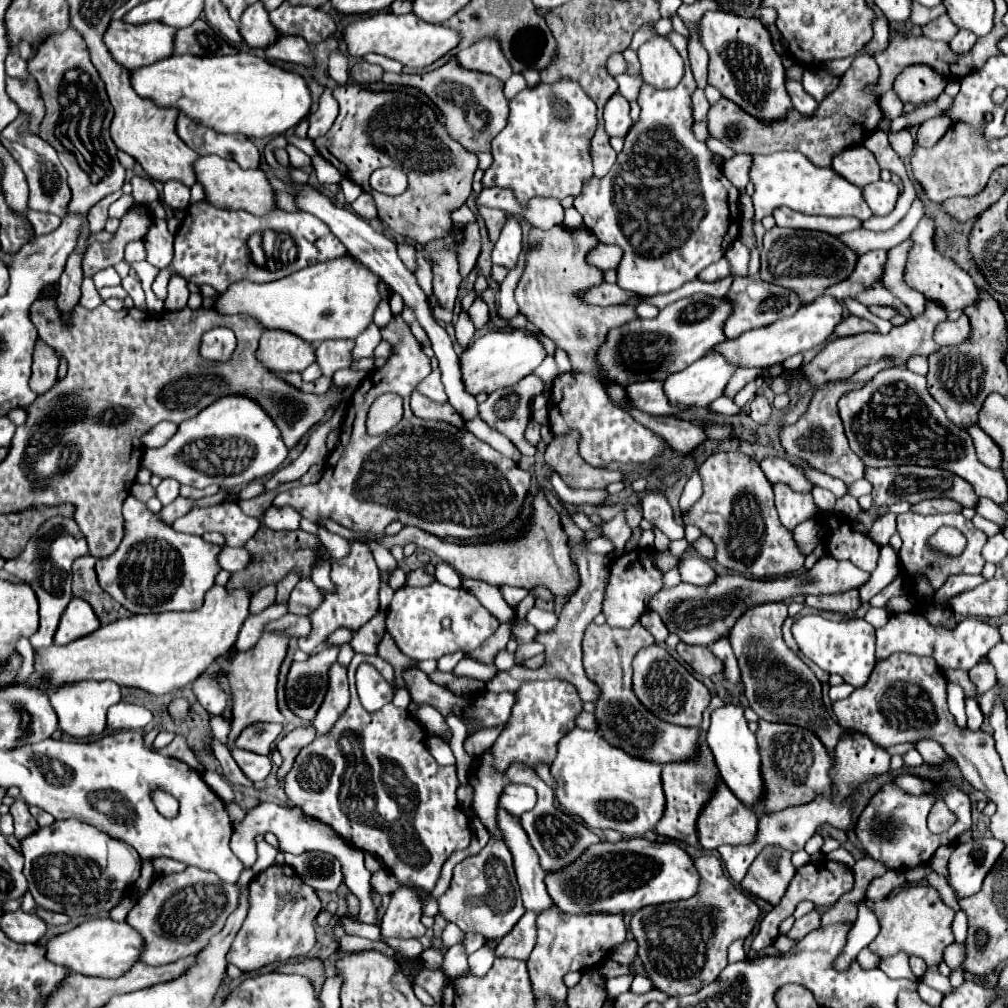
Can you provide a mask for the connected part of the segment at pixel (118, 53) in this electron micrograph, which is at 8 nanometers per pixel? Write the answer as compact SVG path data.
M111 21L107 33L105 33L105 45L109 47L111 55L127 69L141 69L145 65L153 65L173 53L173 41L175 41L177 29L171 25L163 25L159 21L141 23L141 25L129 25L125 21Z

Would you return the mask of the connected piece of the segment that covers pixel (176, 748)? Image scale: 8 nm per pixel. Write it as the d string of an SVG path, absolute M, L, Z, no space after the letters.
M175 738L170 745L161 749L160 753L171 758L179 759L199 772L203 769L189 748L185 738Z

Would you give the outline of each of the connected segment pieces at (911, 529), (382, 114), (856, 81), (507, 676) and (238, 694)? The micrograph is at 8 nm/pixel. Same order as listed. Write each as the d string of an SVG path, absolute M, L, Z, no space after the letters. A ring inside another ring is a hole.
M903 513L903 515L897 515L897 531L903 539L903 547L901 547L901 561L903 561L903 567L905 571L909 573L909 577L927 577L929 585L933 591L937 591L939 587L945 585L945 581L951 577L951 575L959 575L959 573L981 573L983 571L983 565L985 565L985 559L981 555L981 549L983 545L987 543L987 537L983 531L979 531L969 519L965 519L961 513L945 513L945 515L919 515L919 513ZM943 525L951 525L955 529L959 529L965 539L967 539L967 549L969 549L969 557L949 557L937 549L933 549L929 545L929 537Z
M339 85L333 89L333 95L339 103L339 115L329 129L327 135L315 139L317 151L331 161L345 177L349 177L353 183L357 183L363 191L371 193L377 205L379 219L395 233L401 233L403 237L411 237L417 243L425 245L435 239L447 237L451 231L451 213L465 205L467 197L471 195L471 183L473 173L479 165L479 159L475 153L467 151L461 143L457 143L445 129L445 125L437 119L437 111L433 105L423 103L417 95L411 95L407 91L371 91L361 85ZM379 167L399 167L409 177L409 187L405 193L391 197L375 191L369 185L369 177Z
M861 55L853 61L853 65L847 69L847 73L841 77L839 87L825 97L823 103L819 103L819 109L815 117L819 121L807 119L801 113L795 113L795 109L787 115L787 121L767 127L761 121L755 121L755 117L743 113L733 101L719 99L709 109L709 133L711 137L723 141L725 145L733 147L735 153L755 153L755 155L767 155L775 151L799 151L803 153L813 165L817 167L829 167L831 159L841 153L843 149L851 145L859 145L865 141L867 135L877 131L883 113L879 109L879 97L865 93L865 85L873 85L879 79L879 67L871 55Z
M583 537L577 545L567 541L569 551L573 555L573 561L579 567L581 589L579 589L579 593L571 601L565 603L565 607L563 607L563 611L559 615L559 623L557 623L555 631L551 631L551 633L538 632L535 638L535 641L545 645L545 655L547 655L545 665L541 669L513 667L509 671L497 671L495 677L485 681L485 689L487 691L493 691L493 693L495 691L511 691L511 693L515 693L515 689L519 689L519 685L523 681L531 681L531 679L563 679L563 681L571 681L579 689L579 695L581 695L583 701L595 703L599 699L599 695L601 695L599 687L593 681L589 681L589 677L583 673L583 665L581 665L581 639L583 639L583 633L585 633L587 625L593 621L593 617L602 612L603 585L607 581L607 569L611 565L611 561L605 555L589 553L587 551L587 543L589 543L587 537Z
M265 633L253 649L247 651L227 651L217 661L225 669L231 693L233 693L233 707L231 707L231 733L229 733L229 747L235 743L239 733L249 725L257 723L283 723L283 715L277 709L277 673L279 665L287 653L289 639L283 639L275 633Z

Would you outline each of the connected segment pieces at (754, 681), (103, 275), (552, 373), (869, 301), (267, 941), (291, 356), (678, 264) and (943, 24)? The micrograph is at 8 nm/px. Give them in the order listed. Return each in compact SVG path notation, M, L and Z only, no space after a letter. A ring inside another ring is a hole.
M761 603L749 607L729 631L729 641L735 651L741 669L741 681L745 687L745 697L749 707L759 715L759 719L775 723L803 725L811 729L829 751L835 749L839 737L847 733L839 723L831 719L821 701L821 681L815 673L785 645L781 635L781 625L787 619L787 603Z
M111 267L111 269L99 271L99 273L93 277L93 281L95 281L95 287L101 289L101 287L107 287L107 285L119 285L119 283L121 283L121 277L119 277L117 271Z
M545 357L545 361L541 363L541 367L538 367L535 370L535 374L541 377L543 381L551 383L551 381L559 375L558 368L555 361L553 361L553 357Z
M883 283L881 285L875 285L875 287L871 287L871 289L867 289L867 291L863 291L859 297L855 297L857 301L861 301L863 305L889 305L891 309L895 309L899 315L903 315L903 317L907 317L907 319L911 319L911 313L909 313L909 309L907 309L907 305L903 305L895 295L891 295L885 287L883 287Z
M271 865L259 873L249 885L249 911L235 935L227 961L241 971L257 971L271 963L305 957L317 943L313 921L321 911L321 901L315 891L303 885L291 867Z
M265 329L259 341L259 359L273 373L301 373L315 363L315 345L295 337L289 331Z
M671 31L669 39L673 47L685 61L685 75L679 87L657 91L649 85L641 87L639 107L641 117L639 123L631 127L625 137L625 147L617 155L615 165L605 177L589 177L583 185L583 191L575 199L575 209L583 215L585 225L597 233L603 243L613 243L623 249L623 259L617 267L617 285L637 295L659 295L679 289L683 283L697 279L697 275L719 261L729 243L739 235L739 219L737 219L737 197L739 191L733 183L723 175L719 167L711 163L711 153L705 143L697 141L693 135L693 117L691 117L691 93L695 91L695 79L687 59L687 41ZM641 197L647 201L645 219L641 219Z
M941 15L923 27L925 37L941 39L941 41L951 41L957 35L957 31L959 29L953 25L953 21L947 15Z

